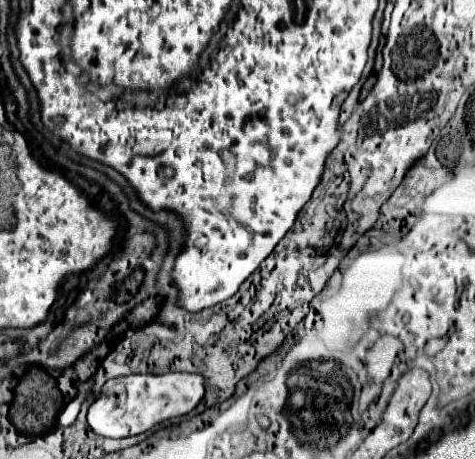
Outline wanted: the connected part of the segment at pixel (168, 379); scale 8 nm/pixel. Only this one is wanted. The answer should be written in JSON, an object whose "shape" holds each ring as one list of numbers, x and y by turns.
{"shape":[[168,372,168,374,136,374,108,380,102,394,88,410,90,428,106,438,126,438,142,434,156,424,184,416,194,410,204,398,204,376,194,372]]}

